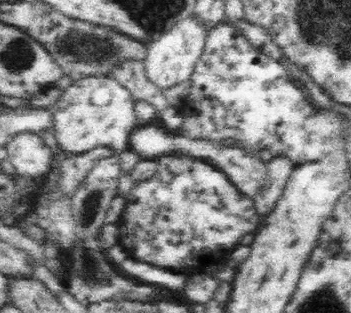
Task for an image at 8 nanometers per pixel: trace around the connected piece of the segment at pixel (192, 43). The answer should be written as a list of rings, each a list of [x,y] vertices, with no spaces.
[[[191,16],[175,24],[163,36],[158,36],[157,40],[145,44],[144,61],[145,72],[148,79],[160,88],[170,88],[177,86],[181,82],[189,81],[189,76],[195,72],[197,61],[204,51],[206,43],[203,25]]]

